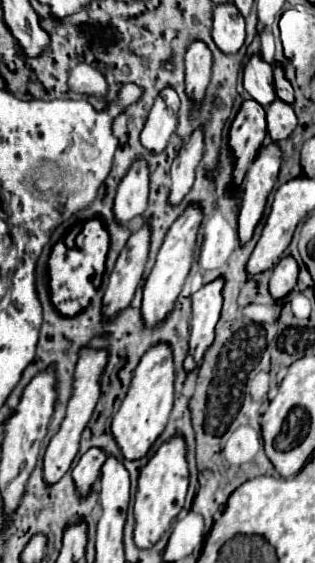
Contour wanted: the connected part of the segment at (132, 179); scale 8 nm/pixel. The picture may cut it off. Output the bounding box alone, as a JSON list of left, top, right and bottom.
[113,160,149,224]

